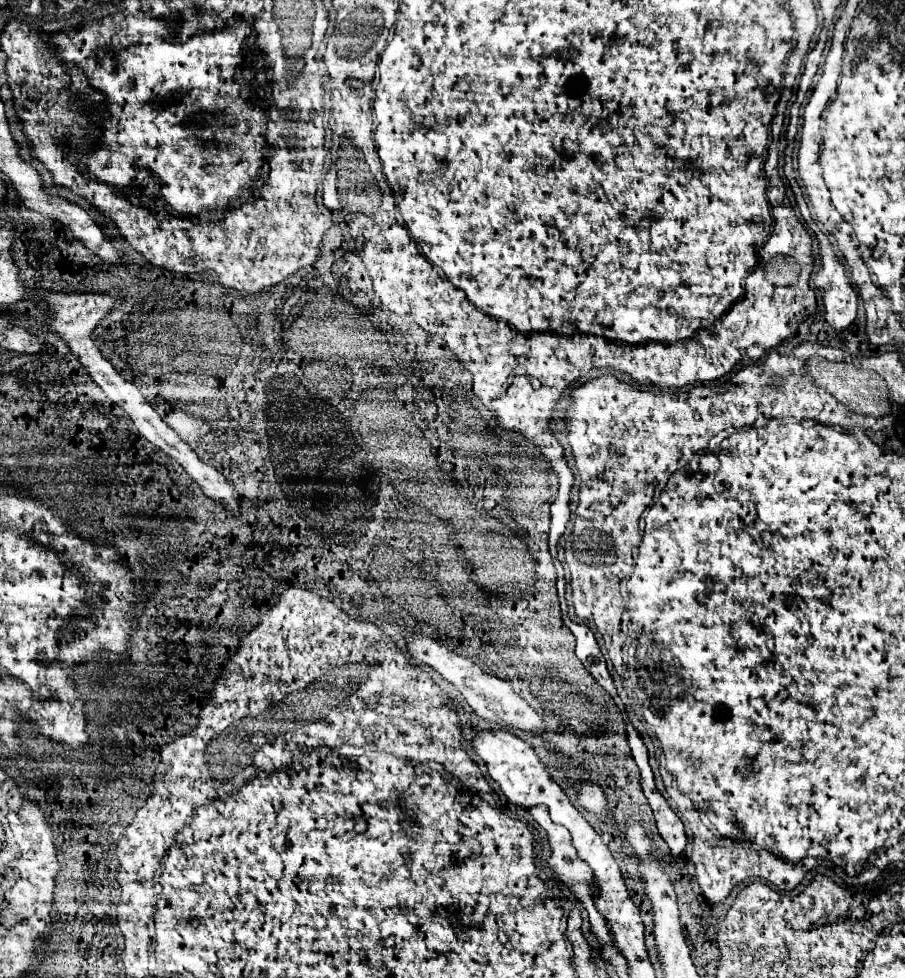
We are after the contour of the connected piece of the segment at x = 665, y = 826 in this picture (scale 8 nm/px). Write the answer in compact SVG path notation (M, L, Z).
M639 758L636 765L640 772L643 794L647 796L649 806L651 806L651 810L655 814L655 820L657 820L657 830L659 830L661 838L667 842L667 846L671 848L671 854L679 856L685 850L685 844L687 844L683 824L677 818L677 814L669 808L665 798L657 792L655 784L653 784L653 772L651 772L649 762L645 762L645 758Z

